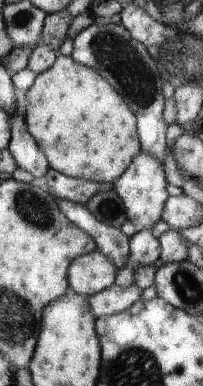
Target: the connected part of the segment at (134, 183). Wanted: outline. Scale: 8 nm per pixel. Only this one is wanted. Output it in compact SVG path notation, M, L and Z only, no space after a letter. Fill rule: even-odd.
M141 151L135 157L135 163L131 162L131 171L123 175L123 179L116 179L113 190L121 198L127 219L135 225L138 231L151 230L161 222L163 203L167 199L167 181L165 181L165 169L163 164L155 156Z

